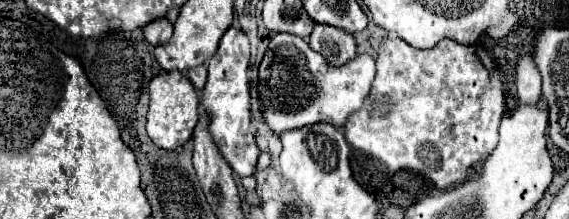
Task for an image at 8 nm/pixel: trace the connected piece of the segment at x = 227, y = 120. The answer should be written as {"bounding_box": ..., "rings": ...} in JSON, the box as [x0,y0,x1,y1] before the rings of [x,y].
{"bounding_box":[202,27,258,177],"rings":[[[230,27],[220,45],[218,51],[208,59],[208,83],[202,89],[202,107],[210,117],[208,131],[218,145],[222,157],[226,163],[234,169],[238,177],[246,177],[254,173],[254,165],[258,159],[258,147],[254,141],[254,133],[250,131],[250,93],[248,93],[248,57],[250,57],[250,43],[248,37],[236,29]]]}

